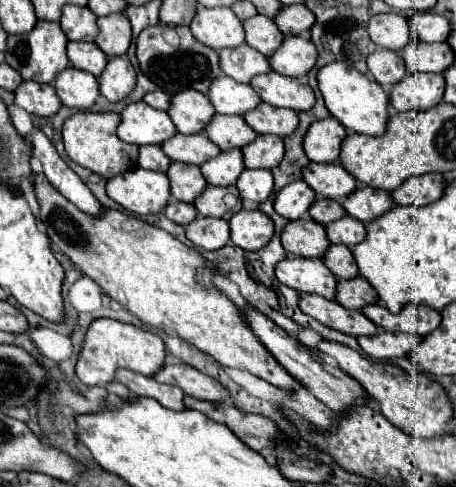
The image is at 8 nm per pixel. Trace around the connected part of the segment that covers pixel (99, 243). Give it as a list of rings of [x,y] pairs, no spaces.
[[[35,174],[35,194],[41,208],[41,220],[47,228],[47,236],[51,242],[67,254],[83,274],[93,278],[113,300],[117,300],[121,306],[125,306],[133,316],[137,316],[145,326],[165,330],[171,328],[177,332],[181,340],[187,344],[193,344],[201,352],[213,356],[219,364],[229,368],[247,370],[253,376],[259,376],[267,380],[269,384],[283,388],[287,392],[293,392],[297,388],[297,382],[289,372],[285,372],[279,362],[265,350],[265,346],[253,336],[249,326],[243,322],[243,316],[239,314],[239,308],[211,284],[211,268],[207,268],[201,254],[193,248],[187,248],[177,238],[173,238],[169,232],[155,228],[135,216],[125,216],[119,210],[105,208],[103,216],[95,220],[95,216],[87,216],[87,212],[79,212],[75,204],[71,204],[65,196],[59,196],[55,188],[43,178],[43,174]]]

